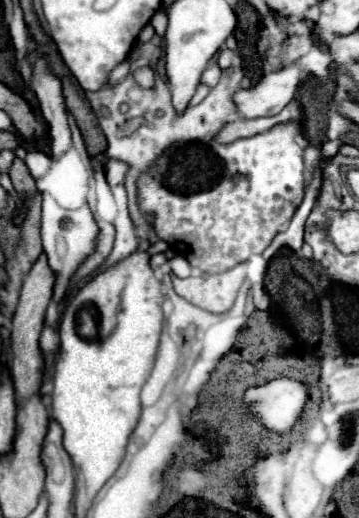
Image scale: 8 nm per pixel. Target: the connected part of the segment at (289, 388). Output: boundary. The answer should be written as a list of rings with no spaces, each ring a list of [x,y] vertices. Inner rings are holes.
[[[275,378],[263,386],[247,388],[243,404],[251,416],[257,416],[263,428],[275,434],[285,434],[299,420],[307,398],[309,386],[305,382]]]

